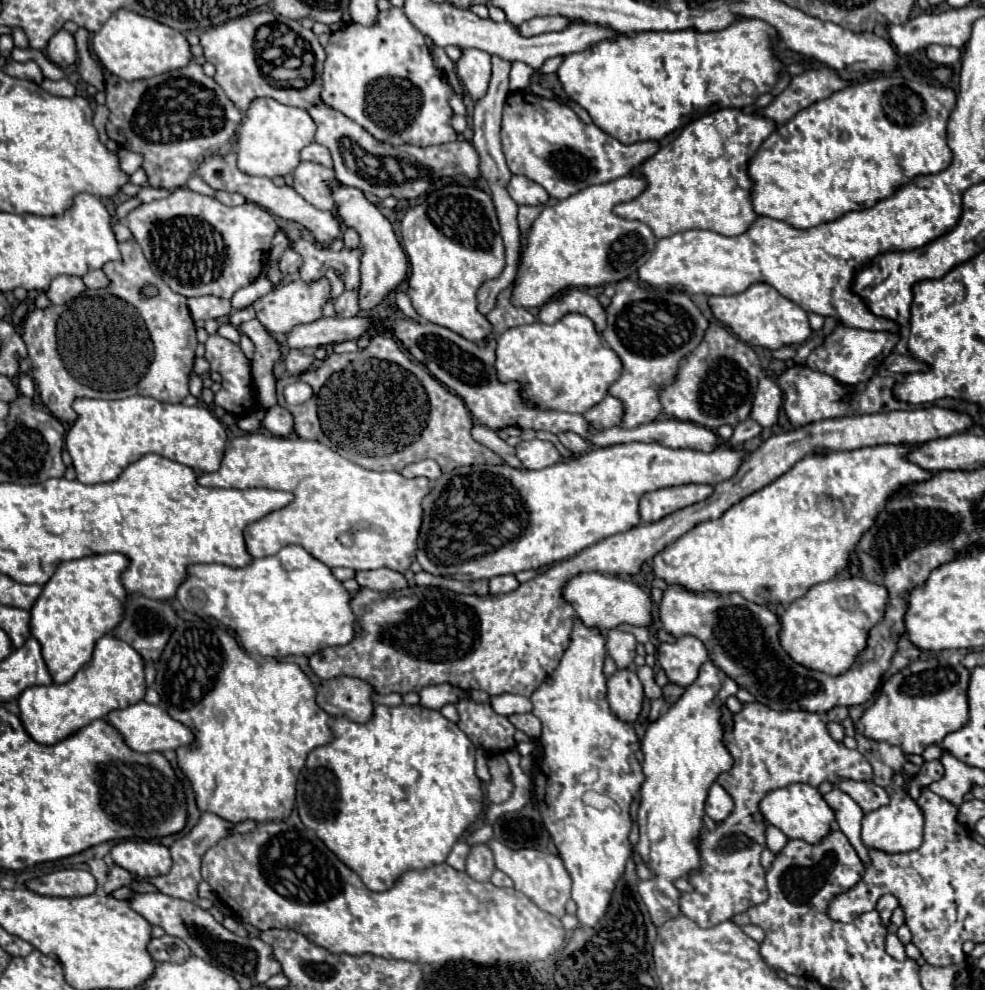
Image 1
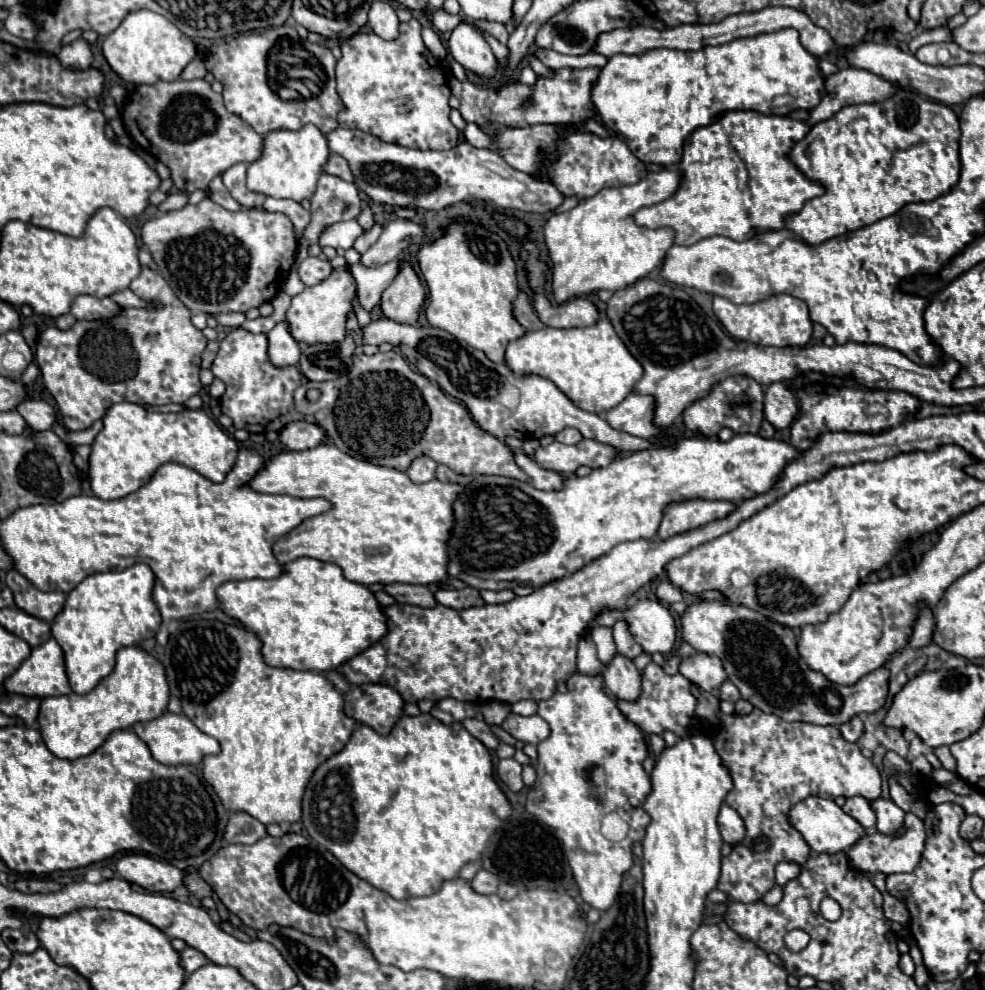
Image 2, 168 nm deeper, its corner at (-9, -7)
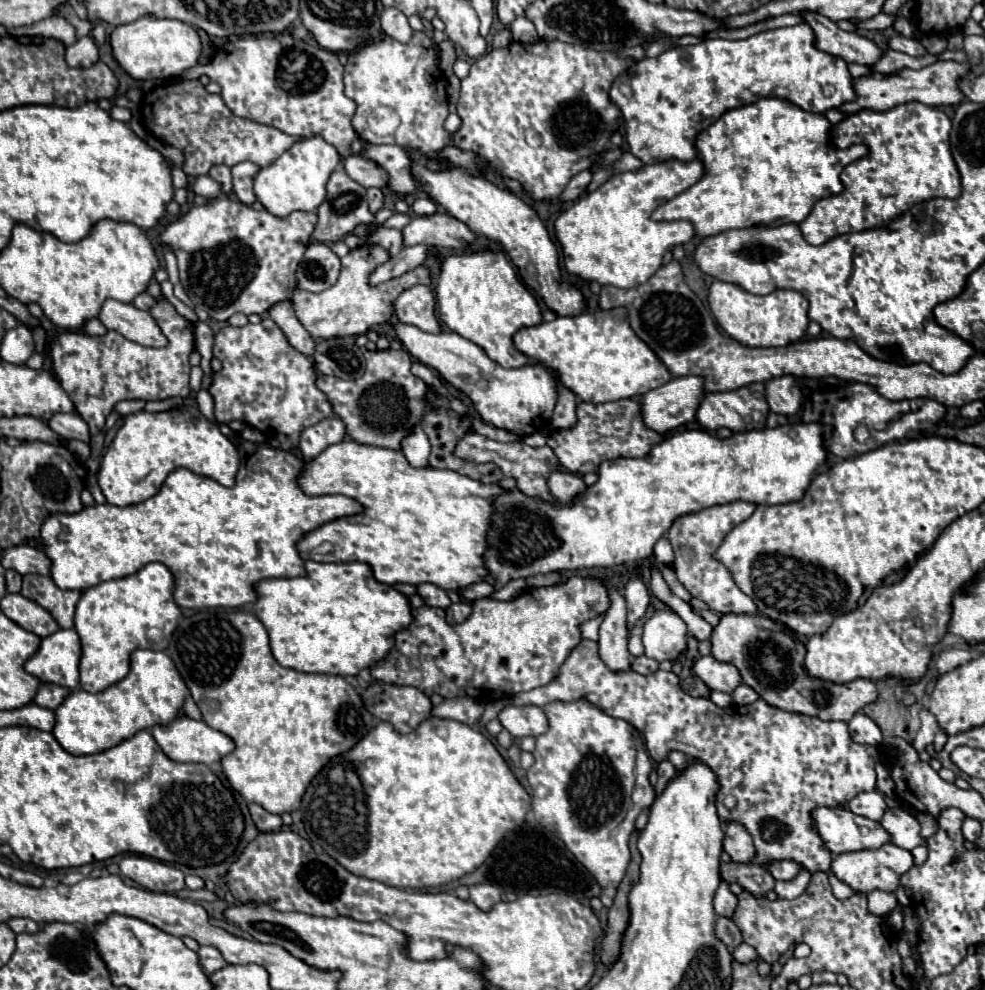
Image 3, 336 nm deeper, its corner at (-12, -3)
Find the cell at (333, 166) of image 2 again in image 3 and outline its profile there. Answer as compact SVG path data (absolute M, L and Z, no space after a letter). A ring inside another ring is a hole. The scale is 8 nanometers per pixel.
M349 155L343 161L343 169L347 171L347 175L357 181L363 187L385 187L385 171L377 169L377 165L373 165L373 161L361 157L361 155Z

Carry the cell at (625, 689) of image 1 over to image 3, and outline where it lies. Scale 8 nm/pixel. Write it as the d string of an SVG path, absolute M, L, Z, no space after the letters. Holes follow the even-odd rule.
M611 589L611 607L603 615L603 623L599 627L599 655L611 671L629 671L631 669L631 653L627 651L627 609L625 599Z

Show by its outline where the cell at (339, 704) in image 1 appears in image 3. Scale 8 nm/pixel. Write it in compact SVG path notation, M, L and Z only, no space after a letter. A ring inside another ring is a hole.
M373 683L361 693L361 699L373 717L391 723L397 733L411 733L431 715L429 697L415 687Z

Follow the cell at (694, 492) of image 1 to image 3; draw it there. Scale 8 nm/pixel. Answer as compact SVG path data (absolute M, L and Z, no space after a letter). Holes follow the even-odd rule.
M733 501L725 505L711 505L707 509L701 509L697 513L685 513L673 521L673 525L667 531L667 539L675 551L673 569L677 573L677 579L683 583L683 587L697 599L705 601L709 609L725 615L725 613L755 613L757 607L755 603L741 593L741 589L735 585L731 573L713 559L713 551L721 545L723 537L749 519L755 511L753 503L745 501Z

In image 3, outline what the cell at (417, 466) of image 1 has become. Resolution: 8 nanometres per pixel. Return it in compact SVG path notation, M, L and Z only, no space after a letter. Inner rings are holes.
M421 427L413 429L413 433L409 437L405 437L405 441L401 441L401 451L407 457L407 461L409 461L411 467L421 469L421 467L429 465L431 445L429 445L429 439L425 437L425 433L423 433Z

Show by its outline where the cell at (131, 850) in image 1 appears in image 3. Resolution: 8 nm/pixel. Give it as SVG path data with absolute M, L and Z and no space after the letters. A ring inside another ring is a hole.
M125 855L119 863L119 869L123 877L137 881L149 891L173 893L185 887L185 875L179 869L143 855Z

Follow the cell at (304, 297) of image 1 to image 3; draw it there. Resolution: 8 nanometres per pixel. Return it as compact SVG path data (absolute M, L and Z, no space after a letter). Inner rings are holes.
M361 245L357 249L351 249L345 257L343 257L343 267L341 267L341 275L337 279L337 283L321 293L309 293L303 289L295 289L293 291L293 307L295 307L295 315L301 321L301 325L307 329L307 333L313 339L329 339L329 337L351 337L351 335L365 335L373 325L381 325L387 323L391 317L391 309L393 309L393 301L397 299L397 295L403 289L409 289L417 283L425 283L429 285L429 271L425 267L417 267L409 273L405 273L403 277L397 277L393 281L381 283L377 287L371 287L367 277L369 273L385 263L389 259L389 255L385 253L385 249L377 249L377 245L373 245L373 249L369 249L369 245Z

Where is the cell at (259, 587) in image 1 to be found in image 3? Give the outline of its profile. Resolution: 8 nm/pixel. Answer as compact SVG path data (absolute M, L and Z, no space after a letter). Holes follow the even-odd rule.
M305 561L305 571L305 577L263 579L255 585L257 601L253 603L253 613L265 625L271 639L271 653L283 667L307 673L357 675L359 669L381 661L393 647L395 633L409 627L413 619L407 597L397 593L391 585L375 581L365 563Z

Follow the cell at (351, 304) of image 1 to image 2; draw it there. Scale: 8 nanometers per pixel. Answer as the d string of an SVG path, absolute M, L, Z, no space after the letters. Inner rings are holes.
M394 259L386 265L376 265L376 267L366 267L362 263L350 265L350 273L358 283L358 303L366 311L372 311L380 303L386 285L394 281L400 267L402 267L402 259Z

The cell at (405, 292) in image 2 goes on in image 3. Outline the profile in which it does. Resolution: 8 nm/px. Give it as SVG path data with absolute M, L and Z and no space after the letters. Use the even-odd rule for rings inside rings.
M413 285L405 289L393 303L399 321L415 325L429 333L439 333L441 327L435 317L435 297L427 285Z

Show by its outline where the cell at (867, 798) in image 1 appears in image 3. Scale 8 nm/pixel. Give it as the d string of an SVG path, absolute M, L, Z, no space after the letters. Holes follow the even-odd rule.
M901 807L887 809L881 819L881 825L891 835L891 841L907 851L925 843L925 839L919 835L917 819L907 811L903 811Z

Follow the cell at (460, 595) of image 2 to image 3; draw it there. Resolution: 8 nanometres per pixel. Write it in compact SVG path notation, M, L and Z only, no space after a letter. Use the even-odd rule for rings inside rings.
M459 601L459 603L451 603L447 607L447 621L449 623L457 623L457 621L465 621L465 617L469 617L471 613L471 605L465 603L465 601Z

